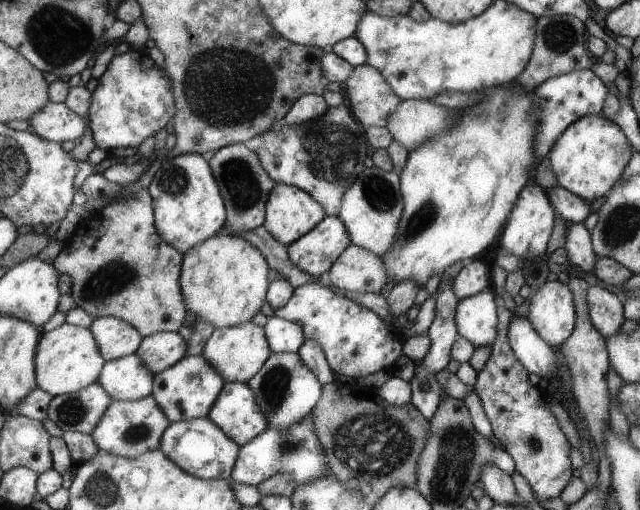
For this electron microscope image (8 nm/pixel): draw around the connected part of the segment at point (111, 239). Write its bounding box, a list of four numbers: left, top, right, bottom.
[54,189,188,338]

